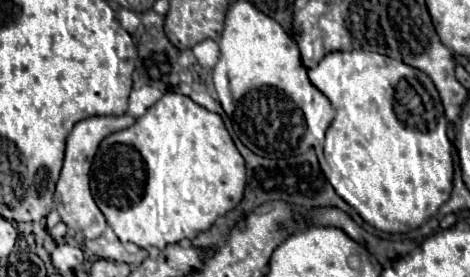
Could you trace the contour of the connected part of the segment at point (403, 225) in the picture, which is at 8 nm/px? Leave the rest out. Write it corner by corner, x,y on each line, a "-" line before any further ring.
336,51
336,53
328,53
314,69
308,71
310,81
330,99
332,107
336,109
336,117
332,121
332,125
326,131
326,141
324,141
324,157
326,167
322,167
322,173
327,181
333,186
334,190
352,209
356,209
356,213
372,227
386,231
389,234
402,233
406,234
410,229
420,227
426,219
436,216
440,205
444,201
448,201
450,191
452,191
452,175
454,175
454,167
452,167
452,143
446,137
446,129
448,129
448,121
444,115
444,107
440,101
440,95
432,83
432,79
428,75
424,75
422,71
398,61
398,59
390,59
386,55
380,53
368,53
368,51

